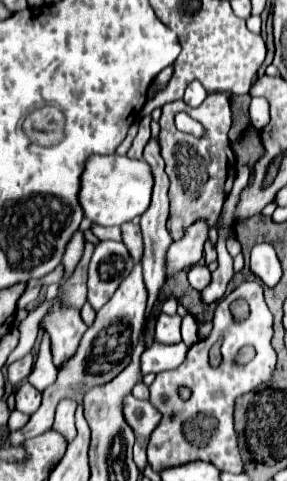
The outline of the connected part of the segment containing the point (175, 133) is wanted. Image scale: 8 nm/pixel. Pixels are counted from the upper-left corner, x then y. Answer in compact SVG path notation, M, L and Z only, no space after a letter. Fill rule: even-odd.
M208 94L208 98L198 106L198 108L190 108L188 104L184 104L182 100L170 102L166 106L162 106L162 118L160 118L160 134L158 134L158 144L160 144L160 154L166 162L166 174L170 176L170 218L168 218L168 232L172 236L172 240L180 240L186 232L188 226L192 226L196 220L204 220L210 228L218 222L220 218L220 210L222 204L232 188L232 180L230 180L230 166L236 164L236 156L230 148L230 140L228 140L228 130L232 126L230 122L230 98L226 94ZM178 112L186 112L190 118L198 120L204 128L206 134L204 138L194 138L190 134L182 134L180 130L176 130L174 126L174 116Z

